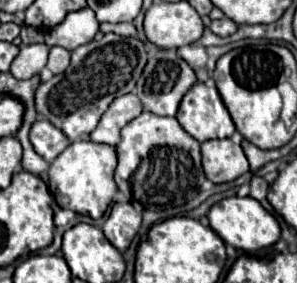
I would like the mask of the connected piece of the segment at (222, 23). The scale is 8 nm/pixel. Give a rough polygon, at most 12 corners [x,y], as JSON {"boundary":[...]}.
{"boundary":[[230,18],[214,20],[210,30],[216,36],[230,36],[236,24]]}

